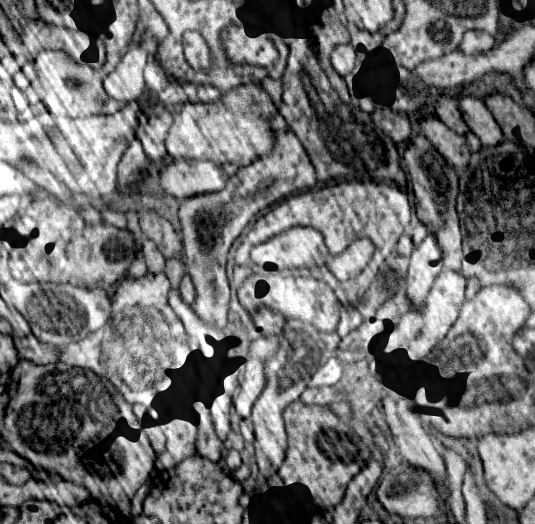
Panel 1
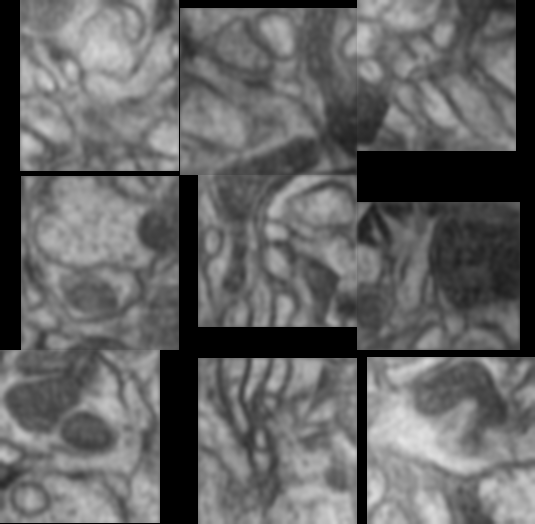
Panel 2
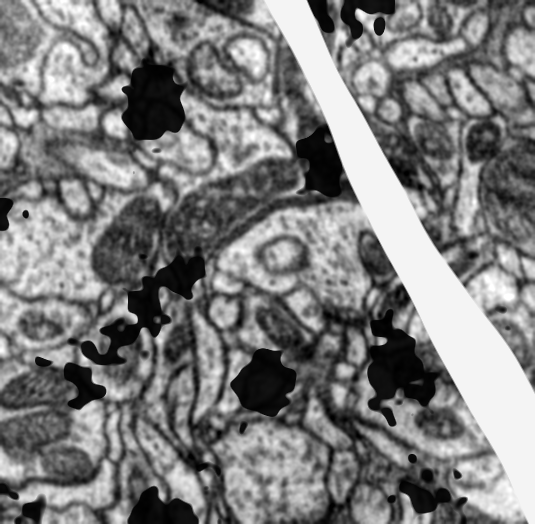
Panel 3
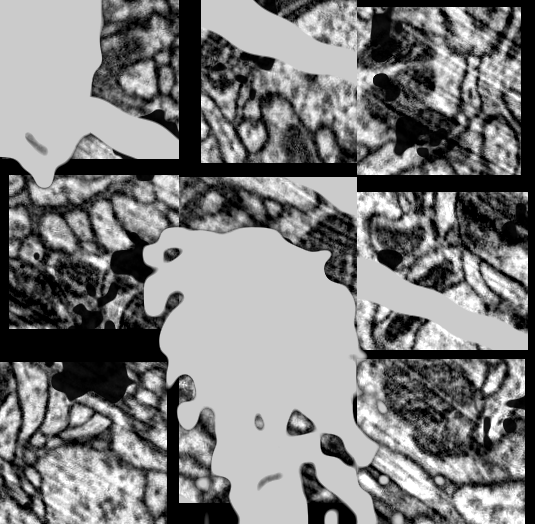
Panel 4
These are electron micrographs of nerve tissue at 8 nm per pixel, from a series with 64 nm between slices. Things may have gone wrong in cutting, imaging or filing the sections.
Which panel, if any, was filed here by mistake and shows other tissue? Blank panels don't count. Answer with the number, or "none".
none

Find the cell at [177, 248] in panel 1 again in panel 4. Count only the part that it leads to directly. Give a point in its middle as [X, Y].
[32, 381]

